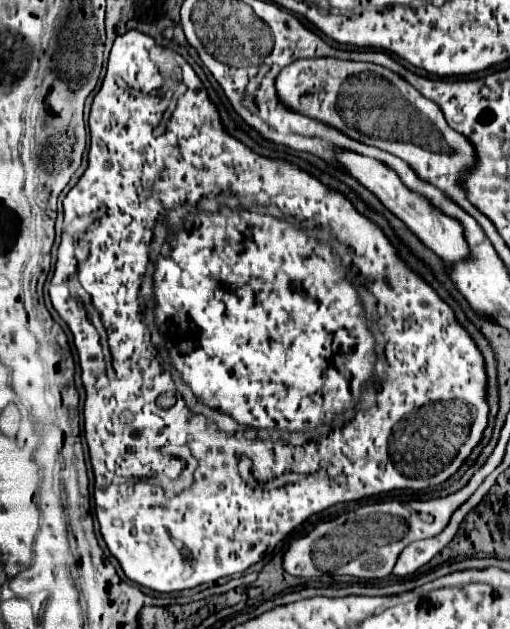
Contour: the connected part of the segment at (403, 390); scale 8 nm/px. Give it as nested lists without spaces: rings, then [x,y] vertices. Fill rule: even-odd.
[[[129,30],[113,42],[107,74],[101,90],[93,98],[89,114],[89,166],[63,200],[63,234],[57,250],[55,272],[49,284],[49,296],[53,308],[73,332],[75,348],[79,350],[81,380],[85,386],[84,436],[93,468],[94,513],[101,536],[129,580],[155,592],[177,592],[205,582],[215,582],[225,576],[243,574],[267,552],[275,550],[275,546],[309,516],[319,514],[333,504],[361,500],[389,490],[425,490],[443,484],[461,468],[473,448],[483,440],[483,432],[489,422],[489,404],[485,358],[475,340],[457,322],[453,308],[407,266],[385,232],[371,218],[363,216],[345,194],[325,186],[297,164],[283,158],[259,156],[241,140],[233,138],[223,128],[217,106],[209,100],[203,82],[183,60],[177,74],[183,86],[165,92],[165,96],[159,98],[157,88],[161,86],[161,74],[149,60],[149,48],[153,46],[153,38],[139,30]],[[219,192],[245,196],[251,198],[253,204],[261,206],[277,204],[283,212],[293,212],[299,220],[305,220],[305,226],[329,226],[335,240],[349,244],[355,250],[355,266],[365,274],[367,286],[377,298],[377,306],[370,312],[370,318],[376,318],[385,332],[385,340],[389,340],[382,352],[389,370],[379,392],[377,406],[367,412],[357,412],[345,428],[333,428],[317,442],[293,446],[285,441],[274,443],[256,436],[250,439],[249,447],[249,439],[243,433],[242,441],[235,442],[210,419],[191,413],[181,397],[171,408],[157,406],[159,394],[168,390],[175,390],[178,394],[178,390],[171,370],[163,368],[161,354],[149,344],[149,330],[141,322],[141,304],[137,296],[141,276],[149,262],[153,226],[163,208],[173,208],[185,200],[195,204],[201,196],[217,198]],[[69,272],[77,272],[81,288],[91,296],[93,306],[101,314],[109,336],[109,348],[113,352],[115,380],[107,378],[99,332],[95,330],[85,304],[69,294]],[[171,445],[188,446],[198,467],[190,488],[175,498],[159,502],[159,493],[164,491],[155,486],[155,482],[159,482],[155,479],[167,476],[175,480],[185,468],[180,459],[161,453],[161,449],[169,449]],[[120,448],[135,454],[133,464],[125,464],[129,454],[125,456]],[[244,455],[258,460],[258,471],[254,475],[257,488],[247,486],[238,472],[238,463]]]

